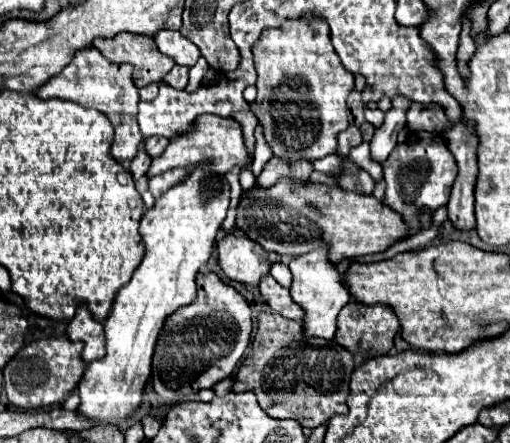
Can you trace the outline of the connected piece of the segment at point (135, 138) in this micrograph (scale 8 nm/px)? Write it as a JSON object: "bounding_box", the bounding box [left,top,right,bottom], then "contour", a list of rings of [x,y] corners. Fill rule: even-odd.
{"bounding_box":[37,47,143,163],"contour":[[[87,47],[87,49],[81,49],[79,53],[75,53],[75,57],[67,65],[67,69],[63,69],[59,75],[51,77],[43,87],[39,87],[37,95],[41,99],[49,99],[49,97],[67,99],[81,107],[93,107],[93,109],[105,113],[115,129],[115,141],[111,147],[111,155],[119,163],[129,163],[137,155],[137,151],[143,143],[143,135],[141,135],[141,129],[137,123],[137,105],[139,105],[137,91],[139,89],[133,85],[131,73],[133,73],[133,65],[109,63],[95,47]]]}

